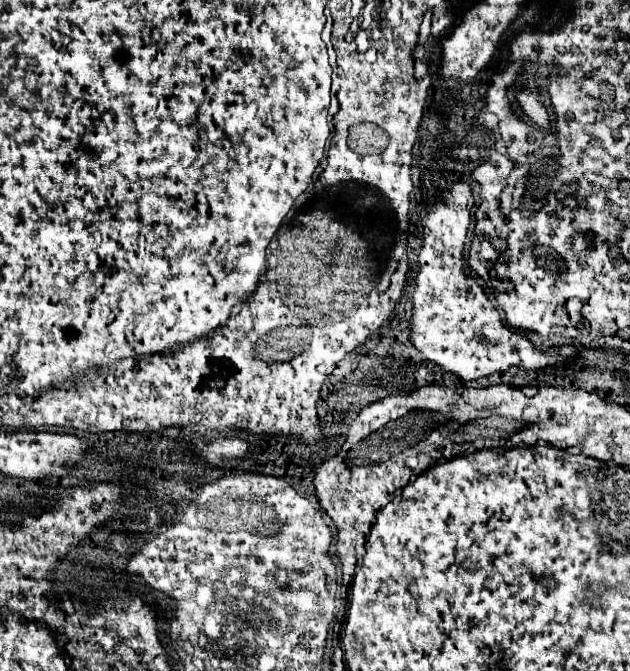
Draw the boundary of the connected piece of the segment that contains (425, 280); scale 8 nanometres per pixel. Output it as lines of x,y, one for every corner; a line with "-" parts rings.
453,180
447,184
435,198
433,206
427,206
427,214
423,216
423,244
419,250
419,272
415,278
415,294
413,294
413,314
409,318
411,326
411,344
433,364
439,368
453,372
465,382
473,382
495,372
505,372
511,366
523,370
541,370
547,366
565,366
579,360
579,350
575,346
561,346
539,350
531,344
525,334
509,334
505,332
505,324
497,310
491,308
491,302
483,290
483,286
469,278
467,266
463,260
463,246
467,238
467,230
471,223
471,210
473,208
473,190
469,182

